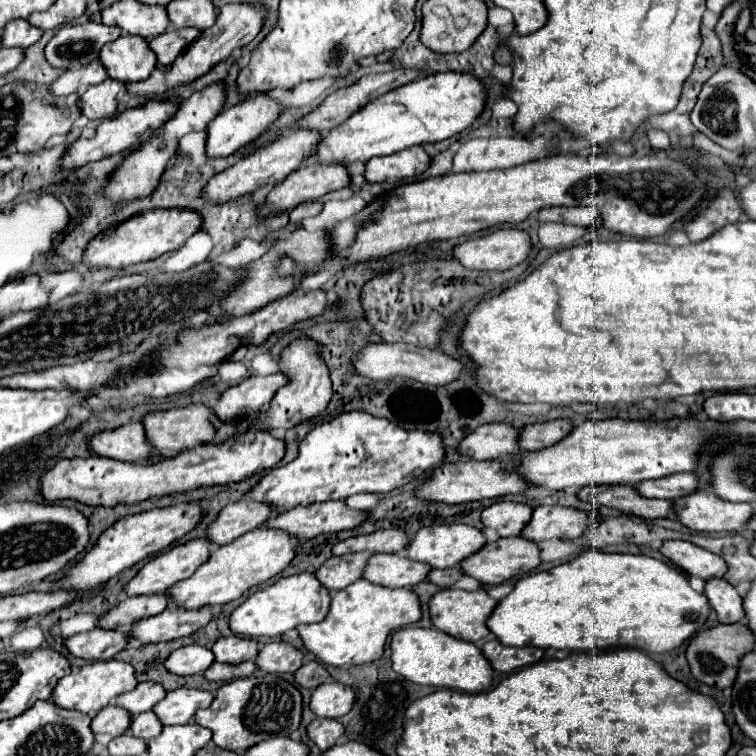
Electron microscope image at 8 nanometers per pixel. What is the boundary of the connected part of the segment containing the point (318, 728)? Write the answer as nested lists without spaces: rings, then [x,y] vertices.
[[[314,719],[306,727],[308,739],[314,741],[320,751],[326,751],[332,745],[336,745],[342,739],[342,733],[344,733],[344,725],[340,725],[334,719]]]

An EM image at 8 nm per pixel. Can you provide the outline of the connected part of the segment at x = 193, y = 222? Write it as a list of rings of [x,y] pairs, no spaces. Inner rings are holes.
[[[156,209],[136,215],[116,227],[98,233],[84,249],[84,263],[90,267],[112,267],[124,269],[134,263],[152,261],[164,253],[180,249],[190,235],[200,229],[200,217],[188,209]]]

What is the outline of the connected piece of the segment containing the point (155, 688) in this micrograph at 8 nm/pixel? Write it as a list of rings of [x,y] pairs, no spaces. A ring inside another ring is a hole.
[[[146,681],[146,683],[138,683],[136,689],[124,693],[124,695],[118,695],[114,699],[114,703],[118,707],[126,709],[130,715],[138,715],[138,713],[152,709],[160,699],[164,699],[164,695],[166,695],[166,691],[160,683]]]

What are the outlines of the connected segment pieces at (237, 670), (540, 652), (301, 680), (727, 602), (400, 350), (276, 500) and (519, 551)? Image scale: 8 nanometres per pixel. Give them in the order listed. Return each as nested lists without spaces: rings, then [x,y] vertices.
[[[244,661],[244,663],[238,663],[238,665],[212,663],[204,671],[204,677],[208,681],[232,681],[232,679],[240,679],[240,677],[250,677],[254,669],[256,669],[256,665],[252,661]]]
[[[496,639],[488,641],[482,647],[482,653],[498,673],[512,673],[526,665],[534,665],[544,657],[544,649],[540,647],[506,647]]]
[[[310,661],[310,663],[302,665],[302,667],[294,673],[294,679],[296,679],[296,685],[300,685],[300,687],[316,689],[316,687],[322,685],[322,683],[328,683],[328,681],[330,681],[330,675],[328,675],[328,671],[324,669],[324,665],[320,665],[320,663],[316,663],[316,661]]]
[[[710,579],[710,581],[706,581],[704,595],[708,597],[710,607],[716,611],[720,623],[738,623],[738,621],[744,619],[742,597],[724,579]]]
[[[368,343],[364,345],[358,355],[352,357],[352,367],[356,375],[366,377],[370,381],[390,381],[396,377],[414,379],[426,385],[448,385],[452,383],[464,369],[464,365],[458,359],[452,359],[440,351],[424,349],[408,343]]]
[[[350,411],[342,413],[332,421],[326,421],[312,429],[302,441],[300,441],[300,453],[298,457],[288,463],[270,469],[244,497],[252,501],[268,503],[274,511],[282,513],[288,509],[294,509],[298,505],[312,505],[322,501],[334,501],[344,499],[354,493],[388,493],[392,489],[398,489],[406,485],[408,481],[424,475],[426,471],[434,469],[442,463],[444,457],[444,445],[438,433],[424,433],[424,431],[406,431],[402,427],[396,427],[396,423],[372,417],[362,411]]]
[[[500,537],[498,541],[486,543],[480,551],[476,551],[474,555],[460,561],[464,575],[478,579],[482,585],[498,585],[498,583],[510,581],[512,577],[520,577],[538,565],[540,565],[538,545],[528,539],[520,539],[520,537]]]

